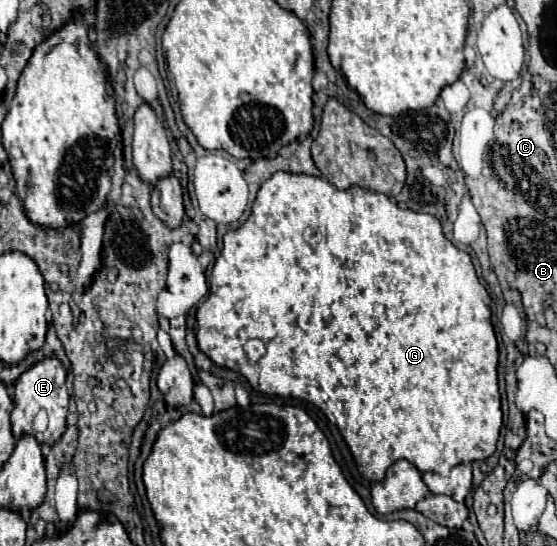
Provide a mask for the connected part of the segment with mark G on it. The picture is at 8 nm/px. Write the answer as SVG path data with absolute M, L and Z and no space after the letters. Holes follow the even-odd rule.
M275 172L259 186L257 198L251 208L251 216L239 228L229 230L223 236L223 250L213 266L209 280L209 296L197 310L197 326L199 348L215 364L243 374L253 390L301 398L319 406L325 414L331 414L345 442L351 448L359 472L371 482L383 480L387 468L401 458L409 460L419 472L437 472L441 476L447 476L453 466L461 462L485 460L495 452L495 444L503 424L503 412L497 384L499 350L491 326L491 296L479 284L471 256L457 250L443 236L441 224L435 216L413 210L401 210L389 196L381 192L371 192L361 186L337 190L325 178ZM249 338L263 340L267 348L267 352L259 358L257 364L249 364L243 350Z

